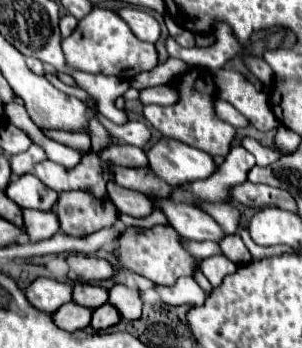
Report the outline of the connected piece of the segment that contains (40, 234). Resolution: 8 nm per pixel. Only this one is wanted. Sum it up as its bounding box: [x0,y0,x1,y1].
[23,210,59,242]

